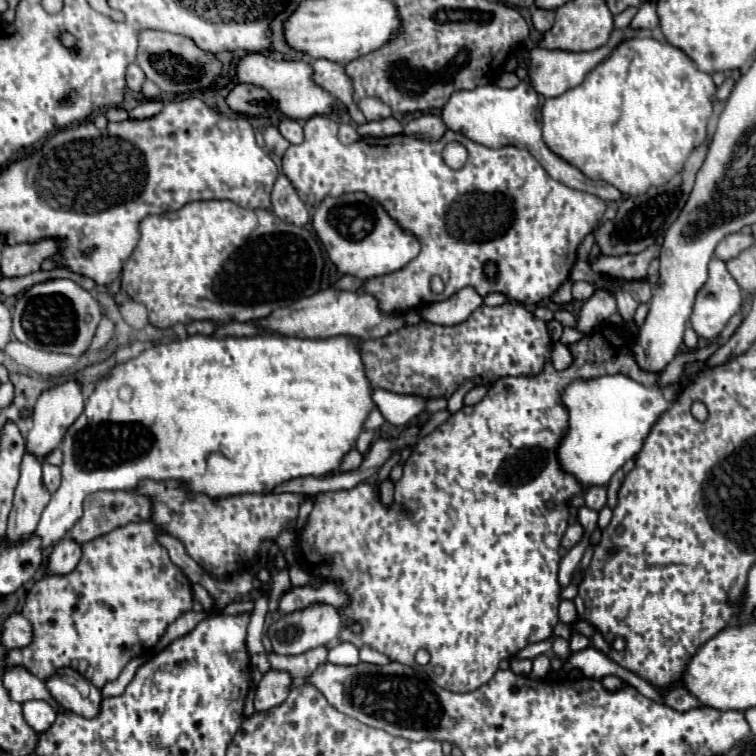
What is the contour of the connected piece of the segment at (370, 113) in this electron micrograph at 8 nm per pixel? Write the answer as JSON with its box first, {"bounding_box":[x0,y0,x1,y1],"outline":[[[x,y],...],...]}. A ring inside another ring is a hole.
{"bounding_box":[358,98,392,120],"outline":[[[362,98],[362,100],[358,100],[358,108],[366,116],[366,120],[384,120],[384,118],[392,116],[390,106],[384,106],[384,102],[380,102],[380,98]]]}

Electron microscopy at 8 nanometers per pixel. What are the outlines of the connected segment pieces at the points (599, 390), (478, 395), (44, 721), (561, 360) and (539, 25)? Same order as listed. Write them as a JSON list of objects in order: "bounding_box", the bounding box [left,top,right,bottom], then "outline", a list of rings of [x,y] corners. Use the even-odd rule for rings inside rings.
[{"bounding_box":[558,374,682,486],"outline":[[[622,374],[602,376],[588,382],[572,382],[562,394],[562,402],[570,414],[570,428],[558,446],[558,458],[562,468],[574,474],[584,486],[606,486],[612,474],[622,468],[626,460],[634,458],[640,452],[644,438],[650,434],[650,428],[680,398],[682,392],[682,382],[646,388]],[[602,420],[616,420],[616,424],[610,428]]]},{"bounding_box":[464,385,488,406],"outline":[[[483,385],[476,386],[466,394],[466,398],[464,398],[464,404],[468,404],[468,406],[472,406],[472,404],[478,404],[484,396],[486,396],[486,392],[488,392],[488,388]]]},{"bounding_box":[22,700,56,734],"outline":[[[28,700],[28,702],[24,702],[22,704],[22,708],[24,708],[24,718],[26,718],[26,722],[38,732],[38,734],[42,734],[42,732],[46,732],[50,726],[52,726],[52,722],[56,720],[56,708],[52,706],[52,704],[48,704],[46,700]]]},{"bounding_box":[552,342,572,370],"outline":[[[560,342],[554,344],[554,350],[552,350],[552,362],[554,362],[554,366],[556,366],[558,370],[564,370],[564,368],[570,366],[572,354],[570,354],[570,356],[568,356],[568,354],[570,354],[570,350],[568,350],[566,344],[560,344]]]},{"bounding_box":[532,8,554,32],"outline":[[[534,8],[532,10],[532,24],[538,32],[548,32],[552,28],[552,22],[554,22],[554,12],[552,10],[540,10],[540,8]]]}]

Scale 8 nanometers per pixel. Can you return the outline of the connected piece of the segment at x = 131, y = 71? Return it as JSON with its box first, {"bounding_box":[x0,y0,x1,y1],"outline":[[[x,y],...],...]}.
{"bounding_box":[126,64,146,92],"outline":[[[132,64],[132,66],[128,66],[126,80],[128,80],[128,88],[130,88],[130,90],[140,92],[140,90],[142,90],[142,84],[144,84],[144,80],[146,80],[146,74],[140,70],[138,64]]]}

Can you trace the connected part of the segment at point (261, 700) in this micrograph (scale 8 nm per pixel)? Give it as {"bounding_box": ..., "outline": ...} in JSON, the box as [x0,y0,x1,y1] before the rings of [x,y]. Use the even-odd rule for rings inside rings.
{"bounding_box":[254,670,292,712],"outline":[[[278,670],[266,672],[256,688],[254,708],[262,712],[262,710],[270,710],[272,706],[282,704],[290,692],[290,682],[292,678],[286,672],[278,672]]]}

